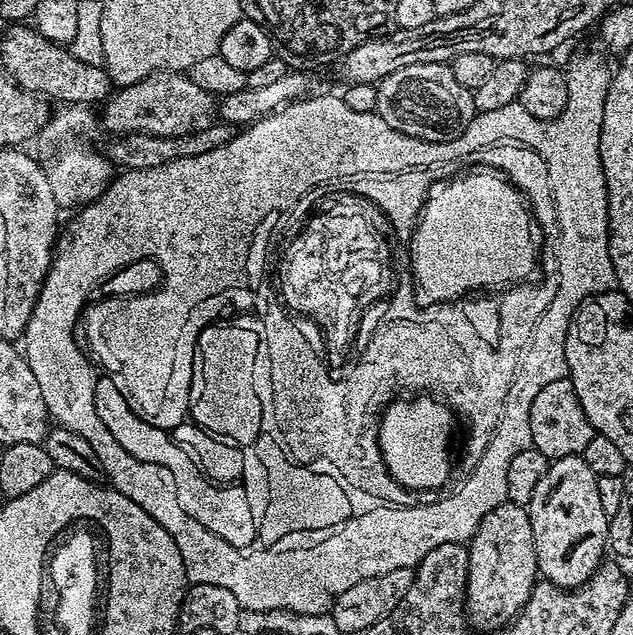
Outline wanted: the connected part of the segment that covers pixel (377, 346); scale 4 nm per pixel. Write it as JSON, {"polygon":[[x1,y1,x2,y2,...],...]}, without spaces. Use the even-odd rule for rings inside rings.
{"polygon":[[589,51,585,55,577,55,574,57,573,60,570,61,569,67,566,66,564,68,565,80,567,81,567,105,563,109,563,113,559,113,559,117,557,119,536,119,535,117,531,117,531,113,527,113,527,109,523,109,523,105,520,103,520,101,518,101,515,103,508,103,507,105,503,105,503,109,491,109,490,111,476,112,476,114,474,114,473,120,467,125,467,129,463,129,463,133,459,133,459,137,455,137,451,141,447,141,446,143,428,143,427,141,423,141,422,139,416,139,415,137,411,137,410,135,404,135,403,133,399,133,395,129,391,129,391,125,387,125,387,121,383,121,383,117,379,114,354,113,354,111,352,111,351,109,347,109,347,105,336,94,317,96,315,96,316,94,314,94,312,97,298,99,297,102,290,103,289,106,281,108,280,111,274,111,272,115,268,115,268,117,266,117,265,119,261,119,258,123,248,124,248,126,246,126,244,129,238,130,236,134,234,134,233,139,231,141,227,141,227,145,223,145,219,149,211,149,211,153,199,153,195,157,183,157,182,159,176,159,175,161,171,161,170,163,164,163,163,165,159,165,158,167,148,167,148,169,146,169,145,171,125,171,124,173,118,174,116,178,114,178,113,182,110,183,108,189,106,189,104,193,101,194,100,197,98,197,95,200,95,202,89,203,88,206,86,206,85,208,80,208,74,214,76,215,75,219,70,223,66,233,64,230,64,233,60,236,59,242,56,244,55,254,53,257,53,266,50,267,49,275,47,278,45,278,44,285,41,286,41,292,39,293,39,297,35,301,35,309,31,313,31,321,27,321,27,325,25,326,25,333,23,336,23,344,25,343,25,347,23,346,23,354,25,356,25,360,31,365,31,373,35,373,35,381,39,381,39,393,43,393,43,401,47,405,47,409,49,410,52,422,54,424,67,428,69,431,73,431,79,437,83,437,90,445,92,445,92,447,95,449,95,453,99,453,99,461,103,461,103,469,105,471,113,471,113,455,117,455,117,471,121,471,121,479,117,479,116,491,118,491,119,493,123,493,131,501,135,501,135,505,139,505,139,509,143,509,151,517,155,517,155,521,159,521,159,525,163,525,163,529,167,529,167,533,171,533,171,541,175,541,175,545,177,546,177,548,179,549,179,553,183,557,183,569,185,570,185,578,186,580,188,580,189,583,202,583,203,585,220,585,221,588,227,589,230,593,235,593,235,601,239,601,241,603,242,608,245,608,247,610,291,610,297,614,323,614,325,612,328,612,330,608,332,608,333,602,335,602,336,599,338,599,343,593,347,593,347,589,351,589,351,585,359,585,359,581,367,581,367,577,379,577,383,573,391,573,391,569,403,569,404,567,416,568,417,564,423,561,423,557,427,557,427,553,431,553,431,549,439,549,439,545,447,545,448,543,468,544,469,540,472,539,473,534,476,533,476,531,479,529,479,525,483,521,483,517,487,517,487,513,491,513,491,509,495,509,499,505,503,505,504,503,506,503,509,497,509,494,507,493,507,469,511,466,511,461,513,460,513,458,516,457,519,453,523,453,523,449,527,449,528,447,533,446,533,442,531,441,531,404,534,403,535,397,539,393,539,389,543,389,543,385,547,385,551,381,559,381,560,379,566,378,566,376,568,376,569,370,567,369,567,353,565,352,565,346,567,345,567,333,569,332,569,326,571,325,571,321,573,320,573,314,577,312,578,307,580,307,582,303,586,303,586,301,588,301,590,297,592,297,592,295,602,295,604,291,611,291,617,287,617,278,615,277,615,269,611,265,611,249,609,248,609,190,607,189,607,185,605,184,605,178,603,177,603,161,599,157,599,133,601,132,601,126,603,125,603,105,607,101,607,89,609,88,609,81,611,78,611,67,608,67,608,65,605,64,604,57,606,58,606,56,604,54,601,55,596,55,596,53,593,51],[500,143,516,143,520,144,522,147,529,147,532,150,534,150,535,153,537,153,539,157,543,159,543,161,546,162,547,172,550,173,551,193,553,194,555,209,558,213,556,242,561,247,561,289,559,292,554,293,554,295,548,298,552,306,549,307,548,315,545,315,545,317,541,320,541,326,539,326,537,329,537,335,534,335,533,347,530,350,530,352,526,354,525,360,518,361,517,351,499,351,494,355,471,354,469,356,469,359,453,359,453,355,457,355,457,351,437,351,437,337,427,337,427,339,417,339,418,337,406,337,405,340,403,340,403,342,395,343,395,337,390,337,389,333,379,333,379,315,377,315,377,313,380,313,380,311,370,311,368,308,367,310,365,310,365,312,367,313,367,319,362,319,362,323,369,323,369,325,367,325,367,329,369,329,369,331,373,331,373,329,375,329,375,333,371,335,371,341,369,341,369,345,367,345,367,349,365,349,365,353,363,353,363,361,359,361,357,359,357,371,353,371,353,379,345,379,345,383,329,383,329,387,321,387,321,375,317,375,317,367,313,367,313,379,309,379,309,375,305,375,305,383,301,383,301,371,297,371,297,375,281,375,281,381,285,379,285,383,283,383,283,385,285,385,287,389,289,389,289,385,291,385,291,387,293,387,293,389,297,389,297,393,299,393,299,397,297,397,297,405,299,405,299,419,295,421,295,417,297,417,297,405,295,405,295,415,293,415,293,419,291,419,291,421,294,421,294,430,291,431,291,435,289,438,292,447,298,451,299,457,303,457,304,459,310,459,312,458,312,455,316,455,315,453,321,452,322,457,320,456,320,458,322,460,327,459,325,461,330,463,330,466,334,469,334,472,337,472,337,474,339,474,341,480,347,480,347,482,353,483,353,486,361,487,361,490,369,491,370,494,374,494,375,496,378,496,378,498,387,498,387,500,390,500,392,504,391,507,380,507,379,509,375,509,375,513,363,513,362,517,359,519,355,519,355,521,346,520,345,524,343,525,343,529,339,529,338,531,332,530,329,532,329,536,327,538,320,539,319,542,314,543,312,545,302,545,298,547,295,551,279,553,275,549,253,549,250,551,241,550,239,548,233,548,227,543,227,541,223,541,222,537,216,536,213,532,209,532,207,528,204,528,203,525,198,523,198,521,195,521,194,517,187,515,186,510,184,510,182,506,179,505,178,494,175,491,174,478,161,479,161,475,157,475,157,479,153,479,153,471,149,471,147,467,133,467,133,460,135,460,135,457,132,457,131,459,125,459,125,455,121,455,121,447,109,447,109,435,105,435,105,431,97,431,97,435,93,435,93,413,95,412,95,385,97,384,97,379,95,378,95,374,93,375,92,369,89,368,89,361,91,363,90,356,86,354,86,352,83,350,83,347,83,352,81,352,81,347,79,344,77,344,76,337,73,336,73,330,75,330,76,327,78,330,79,320,82,318,83,312,86,310,87,304,90,302,91,299,91,297,89,297,89,294,92,293,93,286,95,286,97,282,98,284,100,284,103,280,106,280,107,277,109,277,112,273,120,269,122,266,125,266,131,262,135,262,135,260,154,258,157,262,159,262,159,265,163,270,163,280,161,284,153,291,144,293,144,295,128,296,128,300,127,302,125,302,125,307,117,307,117,309,113,309,113,311,117,311,117,317,113,317,113,321,117,323,117,331,119,331,119,333,121,333,121,331,127,331,127,345,129,345,129,347,127,347,127,357,129,357,129,353,131,353,131,351,137,351,137,371,135,371,135,373,129,373,129,375,127,375,127,379,139,379,139,381,137,381,137,389,141,391,141,395,137,395,137,397,139,397,139,401,141,401,141,410,145,411,145,413,149,415,149,417,153,417,153,421,155,421,155,423,166,423,166,425,169,426,171,429,175,428,176,426,178,426,178,424,184,422,186,420,186,417,188,416,188,409,190,407,191,398,193,395,193,385,191,383,191,377,193,376,194,353,191,352,191,339,179,339,179,337,187,337,185,333,181,335,181,331,183,331,183,329,181,329,181,327,183,327,183,309,185,309,185,303,183,303,183,301,185,301,185,289,187,289,187,287,181,287,181,291,173,291,173,279,171,279,171,277,167,277,168,275,173,275,173,271,185,271,185,263,197,263,197,251,201,251,201,263,205,263,205,243,213,243,213,259,217,259,217,243,237,243,237,247,221,247,221,251,225,251,225,259,229,259,229,251,237,251,237,255,241,255,241,259,243,259,243,255,245,255,245,247,265,247,265,235,269,235,269,227,273,227,273,219,277,219,277,211,281,211,281,203,289,203,289,199,297,199,297,195,301,195,301,191,305,191,305,187,309,187,309,183,317,183,317,179,337,179,337,175,353,175,353,171,397,171,397,167,409,167,409,163,413,163,413,167,416,168,417,163,429,163,433,168,436,168,437,166,435,162,433,162,433,159,448,159,451,165,453,165,456,164,458,161,464,161,464,159,467,158,469,155,476,155,478,154,478,152,487,149,489,146,495,146],[143,237,149,237,149,239,157,241,157,245,171,245,171,247,145,247,145,245,133,245,133,239,143,239],[143,313,151,313,151,321,149,321,149,319,145,319,145,317,143,317],[518,364,519,366,521,366,521,371,518,372,517,379,515,384,513,385,513,388,507,390,507,397,505,402,503,402,502,413,499,417,497,431,492,437,490,437,490,444,487,445,487,449,484,450,482,460,479,461,478,465,475,466,475,469,472,472,464,476,463,480,465,480,465,484,463,484,462,487,454,493,454,495,445,495,442,497,442,499,435,500,434,503,421,503,418,505,418,507,400,507,400,505,413,504,415,501,414,497,416,498,416,496,414,495,414,492,412,490,404,488,404,486,402,486,399,482,396,481,395,478,391,476,390,471,388,471,388,467,386,467,384,463,384,459,382,457,380,449,379,431,381,425,381,417,385,413,385,408,388,407,390,403,394,402,396,395,393,394,395,394,396,391,411,391,407,393,428,393,430,396,436,397,441,392,441,387,445,387,445,383,441,383,441,379,437,379,437,383,433,383,433,387,431,388,431,390,429,390,429,383,421,383,421,379,429,379,429,375,489,375,489,371,511,371,511,369,513,369,513,367]]}

